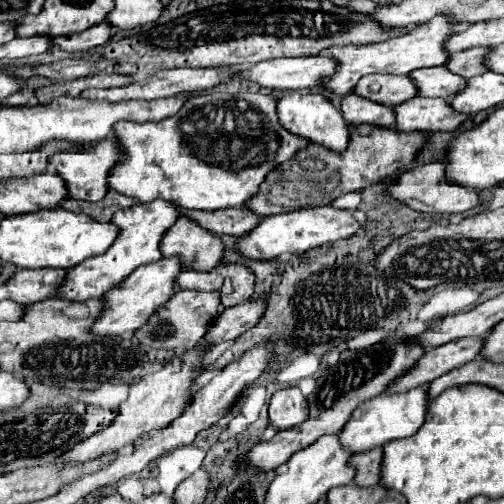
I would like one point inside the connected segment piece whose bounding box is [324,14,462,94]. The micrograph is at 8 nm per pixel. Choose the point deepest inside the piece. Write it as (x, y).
(423, 47)

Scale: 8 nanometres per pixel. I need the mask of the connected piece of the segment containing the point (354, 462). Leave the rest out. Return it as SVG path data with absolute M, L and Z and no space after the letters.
M374 448L372 452L360 452L360 456L352 456L348 464L356 470L354 484L368 488L376 486L380 480L380 456L382 448Z

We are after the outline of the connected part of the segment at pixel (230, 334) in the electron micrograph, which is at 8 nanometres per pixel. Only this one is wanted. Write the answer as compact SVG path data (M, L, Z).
M262 298L256 300L248 300L240 306L232 306L226 308L216 322L212 324L212 328L206 334L206 344L208 346L216 346L224 340L232 340L238 338L240 334L244 334L246 330L250 330L254 324L260 322L260 318L264 316L266 304Z

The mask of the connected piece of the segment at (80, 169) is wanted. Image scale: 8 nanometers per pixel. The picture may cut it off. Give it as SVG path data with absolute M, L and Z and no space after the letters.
M104 138L104 140L96 142L94 146L90 146L86 152L60 152L60 154L54 154L50 162L54 164L56 172L66 182L66 188L68 188L72 198L98 202L108 192L108 176L110 176L112 168L116 166L116 160L120 164L120 160L124 160L124 156L126 154L124 154L124 148L118 142L118 138Z

